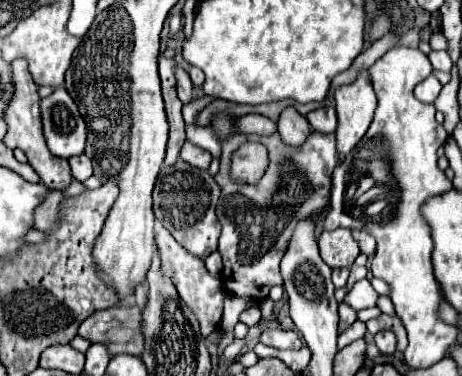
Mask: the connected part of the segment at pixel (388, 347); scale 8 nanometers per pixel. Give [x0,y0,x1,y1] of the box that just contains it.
[375,330,397,356]

